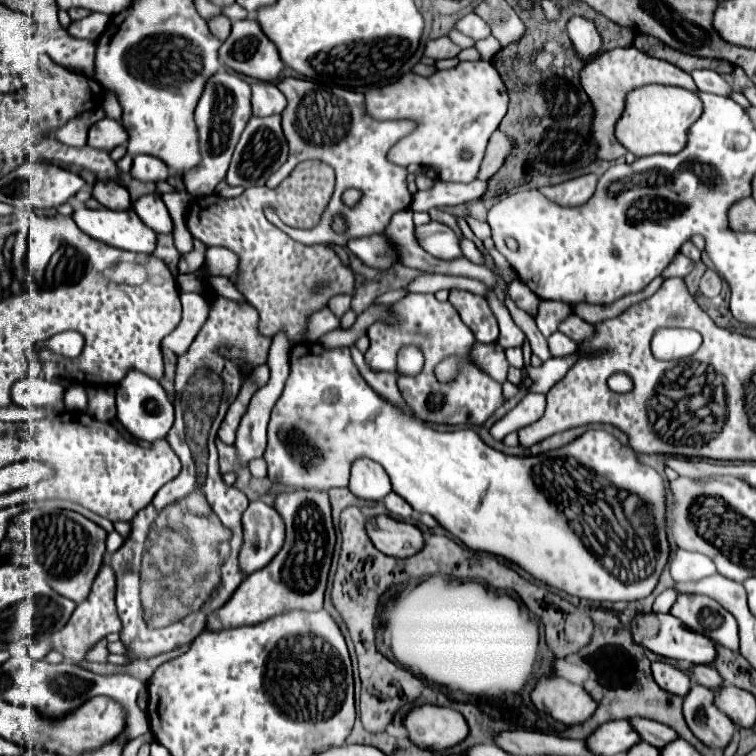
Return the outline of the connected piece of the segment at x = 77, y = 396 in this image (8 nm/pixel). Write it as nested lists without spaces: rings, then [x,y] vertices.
[[[81,386],[67,388],[65,394],[63,394],[63,400],[65,400],[67,410],[79,410],[79,412],[87,410],[87,394]]]

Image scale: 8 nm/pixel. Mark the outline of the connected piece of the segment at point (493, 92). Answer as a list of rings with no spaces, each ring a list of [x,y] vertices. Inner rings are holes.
[[[459,62],[455,68],[437,70],[433,76],[417,76],[413,72],[403,74],[399,80],[371,88],[365,92],[367,114],[375,120],[413,118],[417,126],[411,134],[391,146],[387,160],[399,166],[419,164],[437,170],[445,182],[471,182],[479,172],[483,150],[489,136],[497,130],[507,114],[509,94],[491,62]],[[469,152],[465,160],[461,154]]]

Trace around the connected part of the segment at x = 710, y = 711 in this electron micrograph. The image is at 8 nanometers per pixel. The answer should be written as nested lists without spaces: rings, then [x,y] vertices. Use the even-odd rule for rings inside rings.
[[[693,684],[683,702],[689,730],[709,748],[725,750],[735,734],[735,724],[713,704],[713,690]]]

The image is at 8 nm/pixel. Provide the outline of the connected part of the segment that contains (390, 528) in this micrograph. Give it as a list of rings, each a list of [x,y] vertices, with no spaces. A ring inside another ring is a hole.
[[[373,516],[367,522],[367,536],[373,546],[387,556],[407,558],[423,548],[423,534],[409,522],[399,522],[391,516]]]

